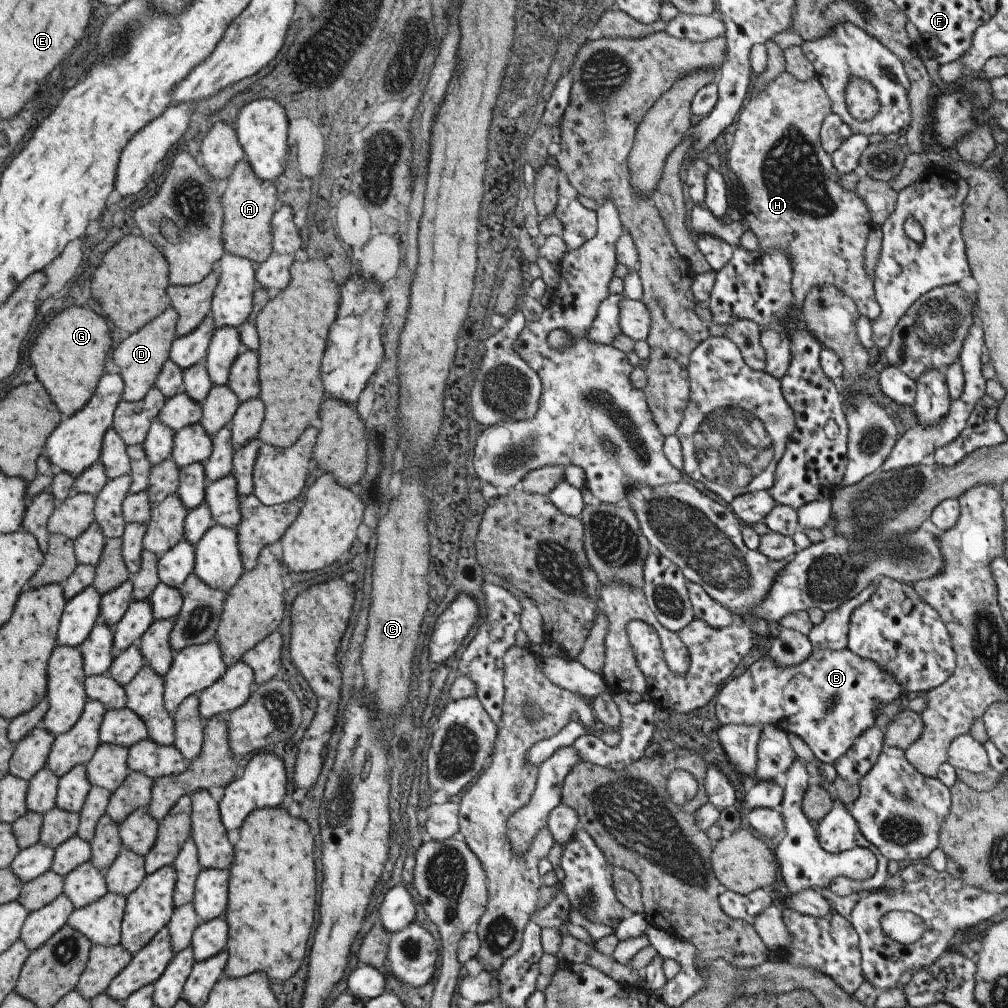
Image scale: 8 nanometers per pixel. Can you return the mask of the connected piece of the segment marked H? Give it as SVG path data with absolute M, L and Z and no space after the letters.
M784 71L771 82L767 82L763 90L759 90L755 96L745 99L736 116L733 137L728 139L727 167L738 181L738 216L746 223L746 229L755 234L758 248L783 248L793 268L790 280L793 304L787 318L783 320L783 324L787 326L795 326L799 322L797 310L801 310L803 300L810 289L825 284L835 286L841 294L849 296L859 314L867 316L869 320L873 321L879 316L872 280L863 266L867 236L874 225L863 200L855 192L841 188L831 156L820 146L820 125L829 112L829 100L817 78L799 82Z

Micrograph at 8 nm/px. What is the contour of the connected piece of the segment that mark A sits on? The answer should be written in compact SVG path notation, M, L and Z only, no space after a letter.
M241 160L227 178L225 192L221 195L223 214L222 241L225 252L239 258L247 258L254 264L267 260L271 252L271 214L275 208L275 186L273 181L259 180L251 172L249 164Z

